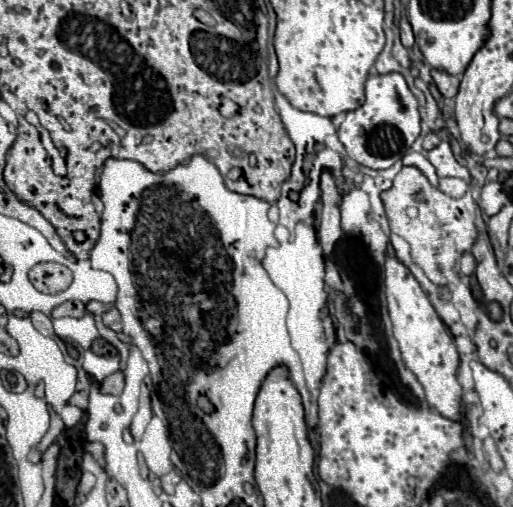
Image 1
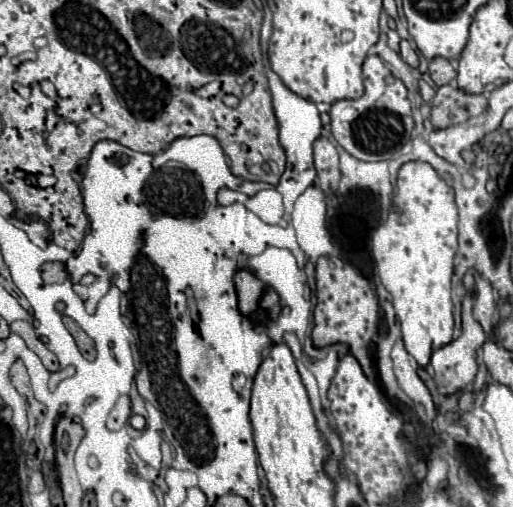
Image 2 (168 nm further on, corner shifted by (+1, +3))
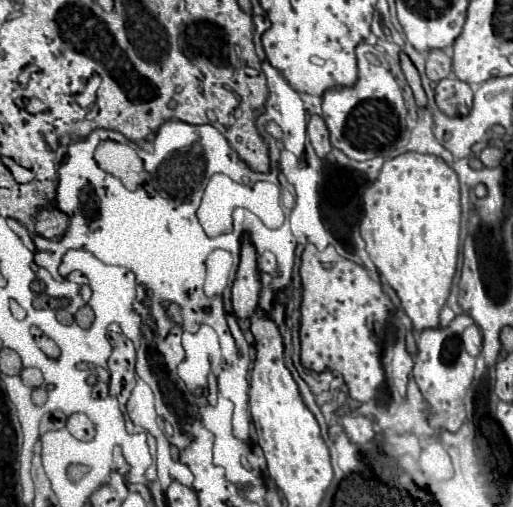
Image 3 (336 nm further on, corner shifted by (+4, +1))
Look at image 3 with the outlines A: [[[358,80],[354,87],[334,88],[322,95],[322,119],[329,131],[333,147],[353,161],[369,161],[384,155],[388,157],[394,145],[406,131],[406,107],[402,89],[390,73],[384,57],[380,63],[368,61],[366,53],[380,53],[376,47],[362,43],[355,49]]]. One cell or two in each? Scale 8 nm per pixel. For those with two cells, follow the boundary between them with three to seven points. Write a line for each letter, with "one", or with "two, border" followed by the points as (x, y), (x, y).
A: one

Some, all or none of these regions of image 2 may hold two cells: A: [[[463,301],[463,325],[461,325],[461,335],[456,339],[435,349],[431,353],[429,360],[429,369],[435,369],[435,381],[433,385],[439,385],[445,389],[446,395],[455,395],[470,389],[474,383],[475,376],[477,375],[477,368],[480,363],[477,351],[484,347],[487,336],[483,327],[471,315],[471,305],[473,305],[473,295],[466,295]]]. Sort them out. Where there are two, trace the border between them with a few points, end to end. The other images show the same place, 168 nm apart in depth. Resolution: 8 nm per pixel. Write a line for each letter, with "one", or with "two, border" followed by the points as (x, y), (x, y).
A: one

